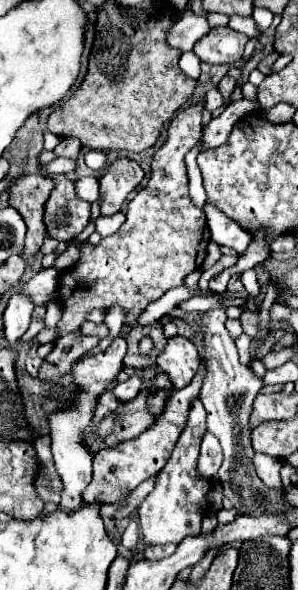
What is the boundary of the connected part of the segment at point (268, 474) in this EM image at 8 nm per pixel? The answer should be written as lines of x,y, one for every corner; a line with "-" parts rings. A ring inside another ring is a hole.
256,454
254,456
254,468
258,472
258,478
270,486
270,488
276,488
276,490
282,490
282,480
280,480
280,468
282,468
282,462
272,458
272,456
260,456
-
262,462
266,462
268,466
262,466

